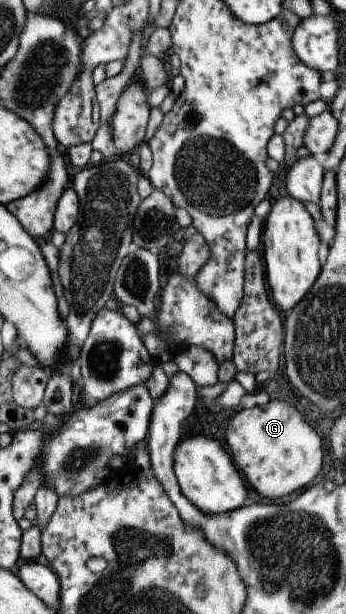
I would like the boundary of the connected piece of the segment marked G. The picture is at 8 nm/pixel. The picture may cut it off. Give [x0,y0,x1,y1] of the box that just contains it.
[225,400,321,500]

